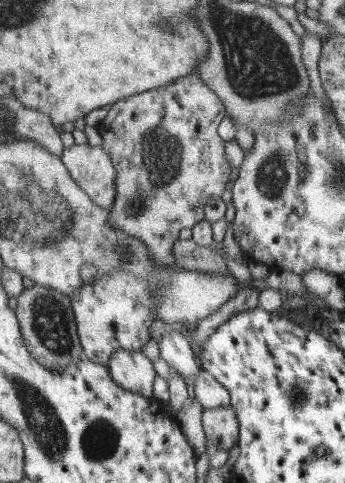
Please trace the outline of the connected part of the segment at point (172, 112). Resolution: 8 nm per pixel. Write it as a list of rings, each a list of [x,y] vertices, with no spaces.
[[[191,74],[190,76],[182,77],[180,79],[176,79],[174,83],[170,83],[170,85],[166,85],[164,87],[158,87],[156,89],[151,89],[150,91],[136,94],[134,96],[130,96],[127,98],[124,98],[122,101],[118,101],[118,103],[114,103],[114,105],[110,106],[110,111],[108,111],[108,115],[106,115],[106,119],[102,121],[102,124],[104,125],[104,128],[107,128],[108,133],[106,133],[106,145],[104,145],[104,149],[106,149],[106,153],[110,154],[112,156],[112,162],[114,162],[114,165],[116,166],[116,171],[118,171],[118,176],[116,177],[116,201],[114,201],[114,205],[112,205],[112,209],[110,209],[110,222],[112,222],[112,226],[115,227],[115,229],[122,229],[123,231],[126,231],[128,234],[132,234],[133,237],[136,237],[137,239],[140,239],[141,241],[144,241],[148,246],[149,249],[151,249],[153,253],[153,257],[155,257],[155,261],[157,261],[157,265],[161,267],[161,269],[165,269],[164,272],[154,272],[154,273],[173,273],[173,271],[178,270],[178,265],[175,263],[175,253],[173,252],[173,245],[177,241],[180,241],[178,237],[180,237],[180,231],[184,228],[194,228],[196,224],[199,224],[201,221],[204,221],[206,219],[206,203],[214,197],[214,195],[222,195],[224,193],[224,190],[228,189],[229,183],[230,183],[230,175],[232,175],[232,164],[230,164],[230,160],[227,158],[227,153],[225,149],[225,141],[220,137],[219,134],[219,127],[220,123],[222,123],[222,119],[226,118],[227,115],[227,109],[226,106],[224,106],[223,101],[220,99],[220,96],[214,92],[208,84],[204,83],[204,80],[200,78],[199,74]]]

